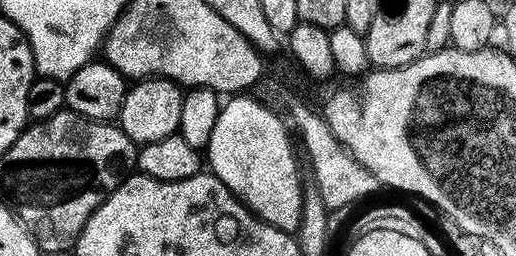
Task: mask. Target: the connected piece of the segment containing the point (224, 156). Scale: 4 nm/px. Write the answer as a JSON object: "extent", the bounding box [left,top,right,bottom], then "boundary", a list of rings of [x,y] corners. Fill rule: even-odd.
{"extent":[205,118,305,233],"boundary":[[[286,118],[227,119],[217,121],[205,152],[210,174],[220,179],[235,198],[262,223],[288,233],[298,232],[303,224],[305,186],[299,176],[299,159],[291,144],[292,132]],[[287,129],[289,132],[287,132]]]}

